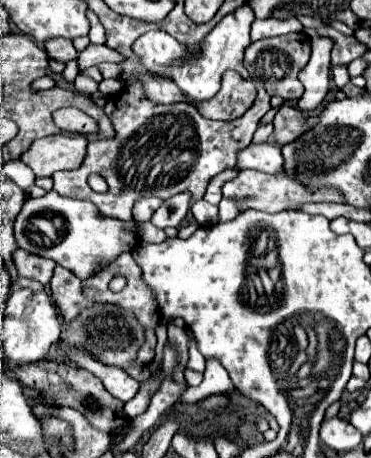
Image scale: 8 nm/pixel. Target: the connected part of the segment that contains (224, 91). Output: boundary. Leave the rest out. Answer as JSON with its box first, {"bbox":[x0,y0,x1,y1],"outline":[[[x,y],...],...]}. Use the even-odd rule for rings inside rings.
{"bbox":[195,70,255,121],"outline":[[[233,70],[223,74],[221,89],[210,100],[195,103],[203,117],[225,121],[237,119],[249,109],[255,97],[255,85],[251,79],[243,79]]]}

